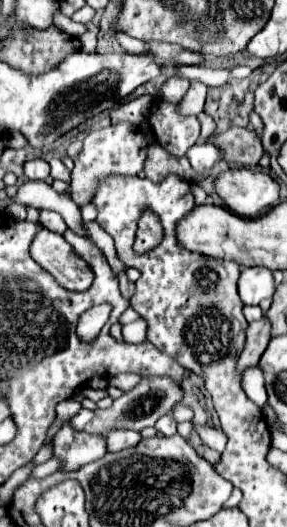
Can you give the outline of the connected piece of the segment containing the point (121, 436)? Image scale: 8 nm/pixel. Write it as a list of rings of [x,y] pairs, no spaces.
[[[115,429],[113,433],[109,433],[107,437],[107,449],[109,451],[123,451],[129,449],[133,445],[137,445],[141,441],[141,435],[137,431],[123,431],[123,429]]]

